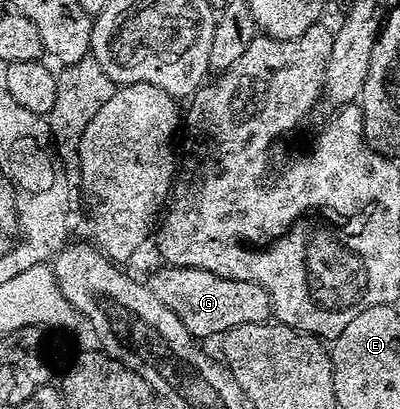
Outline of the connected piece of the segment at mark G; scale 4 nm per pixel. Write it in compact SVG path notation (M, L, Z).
M162 266L159 272L151 274L148 287L156 298L160 298L160 302L164 302L164 306L168 306L168 310L172 310L172 314L176 314L176 318L180 318L182 325L195 338L221 337L241 324L267 323L272 316L270 295L259 284L229 280L202 268Z

